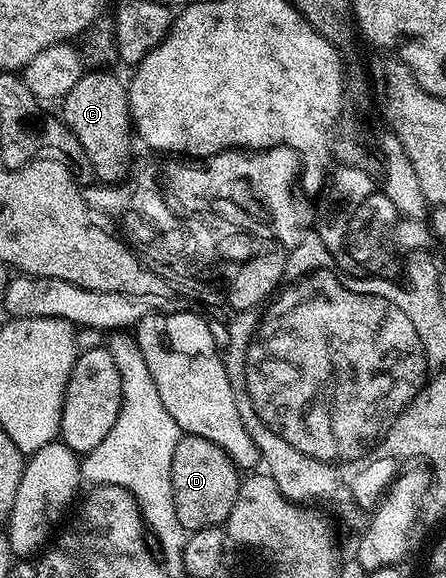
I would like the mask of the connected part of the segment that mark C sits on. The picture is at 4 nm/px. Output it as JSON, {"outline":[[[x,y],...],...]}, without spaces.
{"outline":[[[86,72],[61,101],[61,118],[85,149],[100,184],[122,184],[128,178],[133,147],[133,124],[126,84],[111,73]]]}

